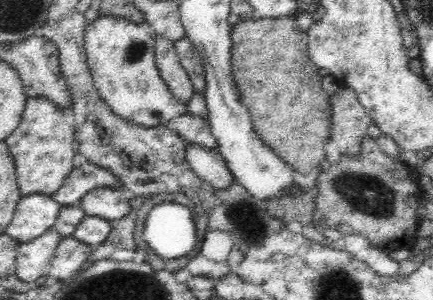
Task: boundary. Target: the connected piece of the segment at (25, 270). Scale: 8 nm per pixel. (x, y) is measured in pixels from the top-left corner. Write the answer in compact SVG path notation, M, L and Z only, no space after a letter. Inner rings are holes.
M53 226L39 238L20 243L16 258L16 277L23 282L33 282L43 276L49 278L48 266L62 237Z

